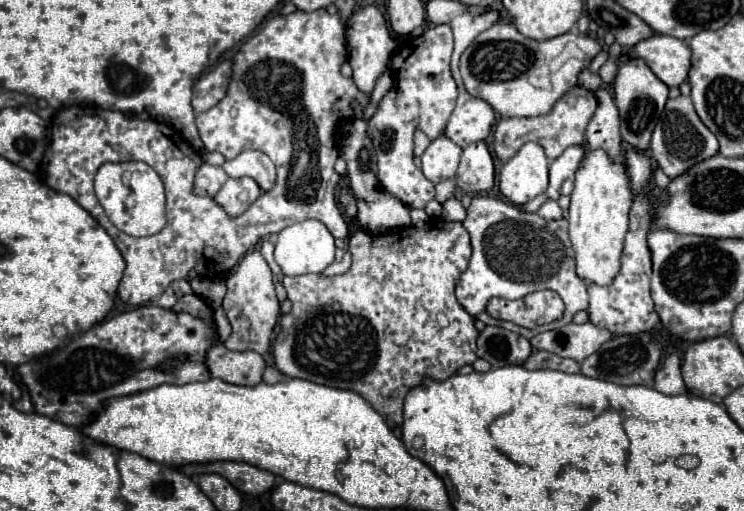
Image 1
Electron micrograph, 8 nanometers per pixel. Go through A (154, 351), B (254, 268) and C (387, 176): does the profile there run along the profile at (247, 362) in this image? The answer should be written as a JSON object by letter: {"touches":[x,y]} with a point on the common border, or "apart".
{"A":{"touches":[206,357]},"B":{"touches":[243,351]},"C":"apart"}

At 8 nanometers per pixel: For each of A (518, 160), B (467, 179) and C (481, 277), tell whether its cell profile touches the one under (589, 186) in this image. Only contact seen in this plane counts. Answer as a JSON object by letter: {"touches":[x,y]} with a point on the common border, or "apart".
{"A":"apart","B":"apart","C":{"touches":[574,253]}}

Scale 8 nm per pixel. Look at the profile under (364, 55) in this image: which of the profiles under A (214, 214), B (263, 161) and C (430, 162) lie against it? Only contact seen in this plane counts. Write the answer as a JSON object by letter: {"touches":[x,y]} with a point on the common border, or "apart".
{"A":{"touches":[359,87]},"B":"apart","C":"apart"}

